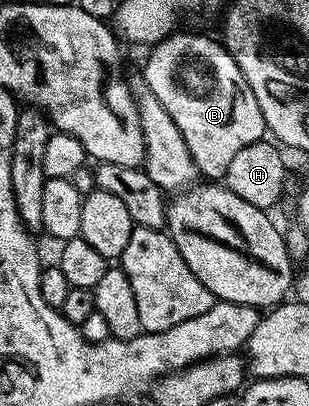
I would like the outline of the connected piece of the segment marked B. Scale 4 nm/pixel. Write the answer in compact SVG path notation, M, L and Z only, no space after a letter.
M171 32L161 42L149 47L149 54L144 65L144 81L146 86L164 104L164 112L172 116L176 128L180 128L180 136L184 136L184 144L188 144L188 152L192 152L192 160L196 160L199 175L210 180L225 179L228 164L240 148L248 148L248 144L256 144L267 137L264 112L260 112L260 104L248 88L248 80L244 80L244 72L240 72L240 64L227 52L217 37L209 38L206 34L178 34Z

